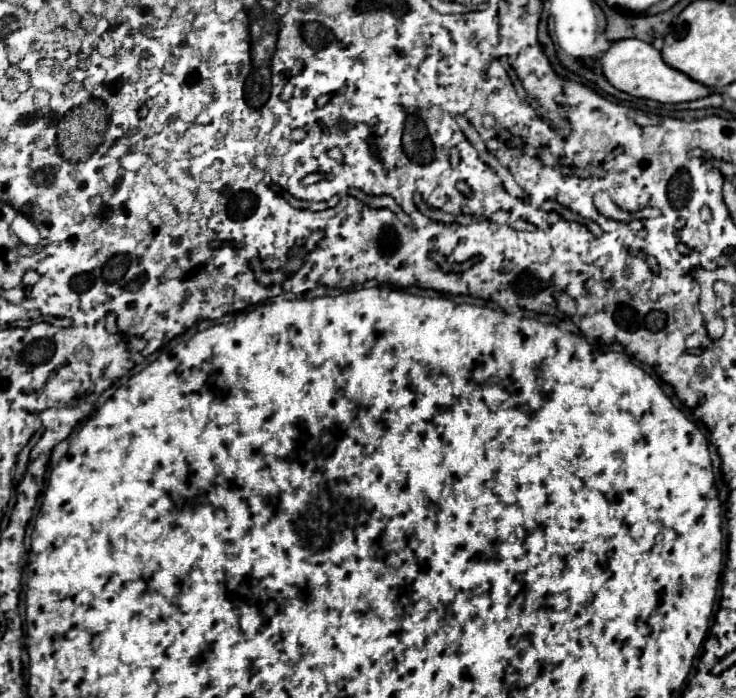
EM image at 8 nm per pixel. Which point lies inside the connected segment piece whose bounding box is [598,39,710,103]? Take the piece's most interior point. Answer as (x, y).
(635, 67)

